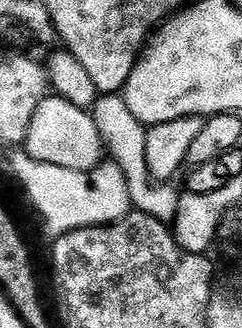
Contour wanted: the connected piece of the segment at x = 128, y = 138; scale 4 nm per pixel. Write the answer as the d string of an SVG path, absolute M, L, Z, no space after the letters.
M120 94L98 96L96 105L91 109L91 114L97 125L104 150L108 153L110 160L117 163L119 169L123 169L123 177L127 177L130 204L136 210L155 217L161 223L172 224L177 212L179 191L176 191L168 182L155 181L151 177L147 169L147 137L145 136L147 128L145 124L139 121L139 117L131 114L131 109L127 109L127 101Z

